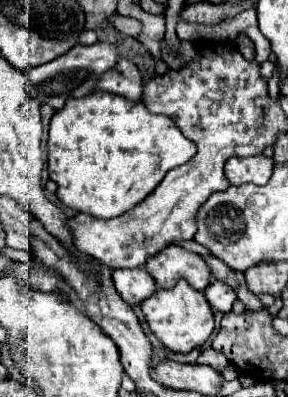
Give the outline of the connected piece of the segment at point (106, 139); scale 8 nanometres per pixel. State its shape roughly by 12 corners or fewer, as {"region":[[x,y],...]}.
{"region":[[104,91],[50,119],[66,207],[130,211],[196,155],[170,117]]}

